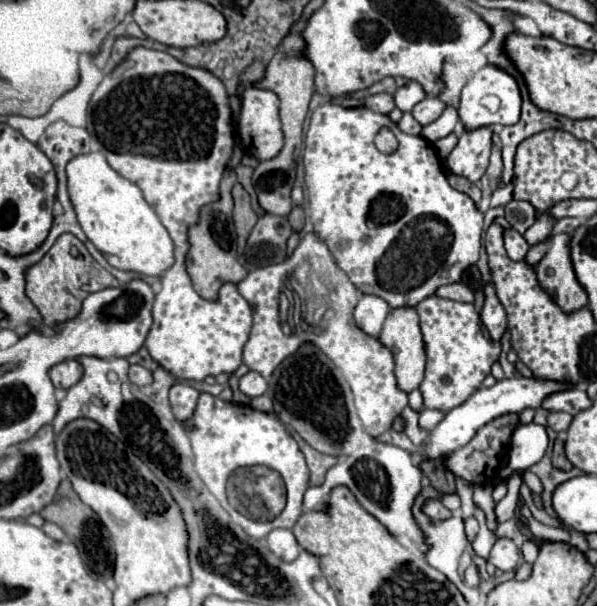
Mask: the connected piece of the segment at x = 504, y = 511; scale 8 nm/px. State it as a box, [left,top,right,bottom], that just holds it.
[495,474,523,522]

